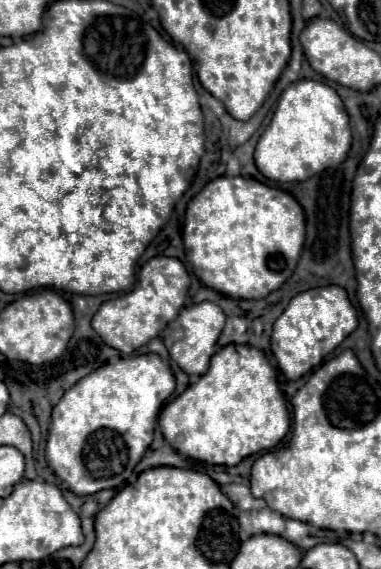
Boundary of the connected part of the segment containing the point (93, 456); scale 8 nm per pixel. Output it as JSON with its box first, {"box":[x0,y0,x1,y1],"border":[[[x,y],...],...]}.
{"box":[46,354,174,496],"border":[[[158,354],[120,358],[118,362],[104,364],[78,380],[72,388],[64,392],[64,396],[52,410],[52,424],[46,442],[46,460],[54,474],[62,482],[66,482],[68,488],[78,496],[96,494],[106,488],[122,488],[134,474],[134,466],[144,456],[146,448],[152,444],[158,412],[172,396],[174,386],[174,374]]]}

